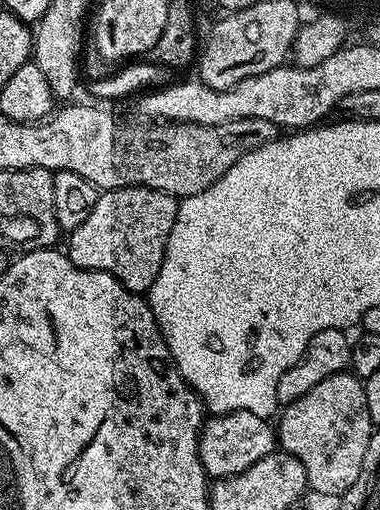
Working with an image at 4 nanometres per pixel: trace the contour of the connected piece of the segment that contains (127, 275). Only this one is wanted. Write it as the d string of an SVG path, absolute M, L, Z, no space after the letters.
M120 187L114 191L101 191L95 201L95 209L91 209L91 217L87 217L83 225L68 232L69 260L75 266L85 267L88 271L112 271L128 291L148 292L161 268L165 246L175 225L177 205L178 200L174 196L162 191L153 191L150 187Z

